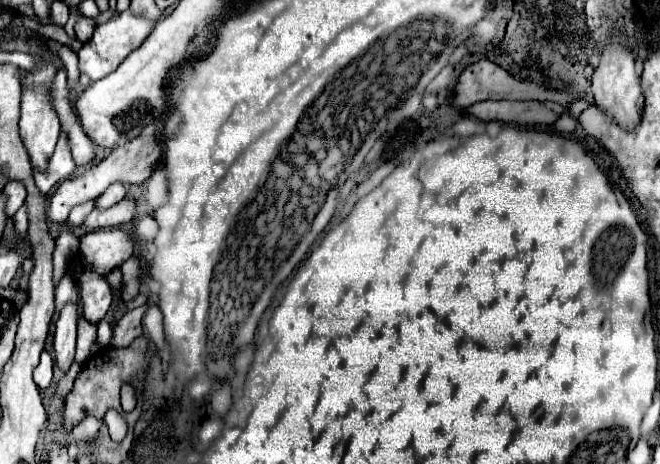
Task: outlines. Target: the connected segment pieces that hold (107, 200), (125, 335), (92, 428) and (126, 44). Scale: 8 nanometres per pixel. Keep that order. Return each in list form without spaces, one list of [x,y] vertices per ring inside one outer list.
[[[112,183],[112,185],[98,197],[96,209],[108,209],[108,207],[120,203],[120,201],[124,199],[124,195],[126,195],[124,185],[122,185],[122,183]]]
[[[146,305],[138,307],[138,309],[132,309],[128,313],[122,315],[122,319],[116,323],[114,327],[114,335],[112,335],[112,341],[110,341],[110,347],[128,347],[136,337],[142,335],[142,315],[146,311]]]
[[[86,417],[78,427],[72,429],[72,437],[74,437],[78,443],[90,445],[90,443],[94,441],[96,433],[98,433],[98,427],[100,427],[98,419],[90,419],[90,417]]]
[[[130,11],[120,13],[118,17],[110,19],[104,25],[98,25],[94,29],[92,39],[78,51],[78,69],[80,69],[80,73],[88,75],[90,81],[98,81],[98,79],[110,75],[134,49],[138,49],[142,45],[142,41],[150,35],[152,29],[154,29],[154,21],[134,17]]]

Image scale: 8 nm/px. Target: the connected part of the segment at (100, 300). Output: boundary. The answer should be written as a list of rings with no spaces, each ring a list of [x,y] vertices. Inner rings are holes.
[[[82,271],[78,275],[78,281],[82,285],[82,307],[86,321],[98,323],[104,319],[104,315],[110,309],[110,285],[106,277],[100,277],[90,271]]]

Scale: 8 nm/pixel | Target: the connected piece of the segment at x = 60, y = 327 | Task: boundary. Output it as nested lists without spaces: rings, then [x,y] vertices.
[[[66,303],[60,311],[60,317],[56,321],[56,335],[54,335],[54,355],[56,363],[62,371],[68,371],[68,367],[74,361],[74,347],[76,347],[76,329],[78,329],[78,317],[80,307],[76,303]]]

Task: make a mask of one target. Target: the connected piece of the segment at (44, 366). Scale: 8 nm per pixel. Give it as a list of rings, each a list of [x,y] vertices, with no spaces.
[[[48,351],[42,353],[40,357],[40,365],[34,369],[34,381],[40,389],[46,389],[52,381],[52,357]]]

